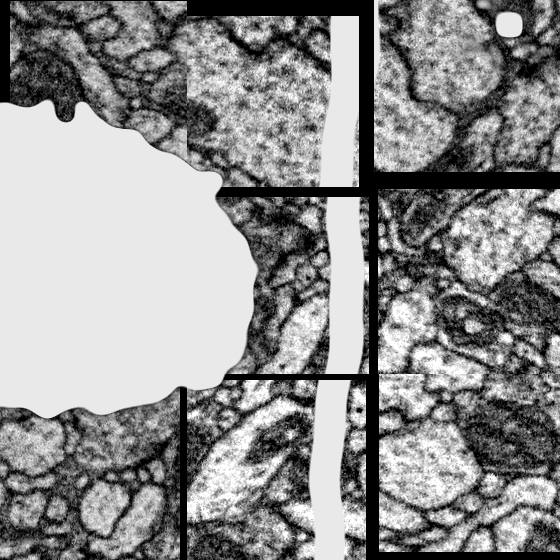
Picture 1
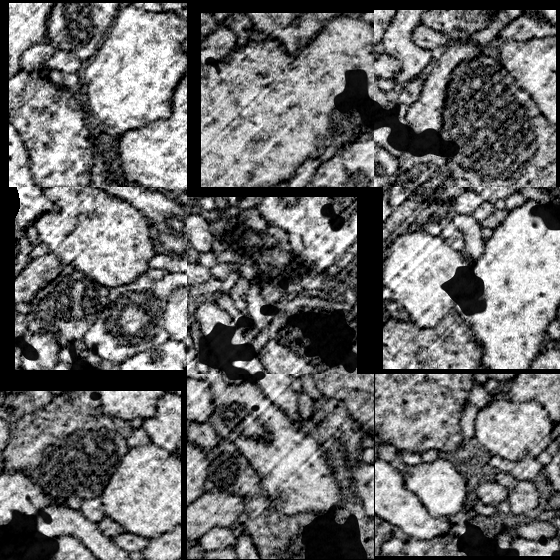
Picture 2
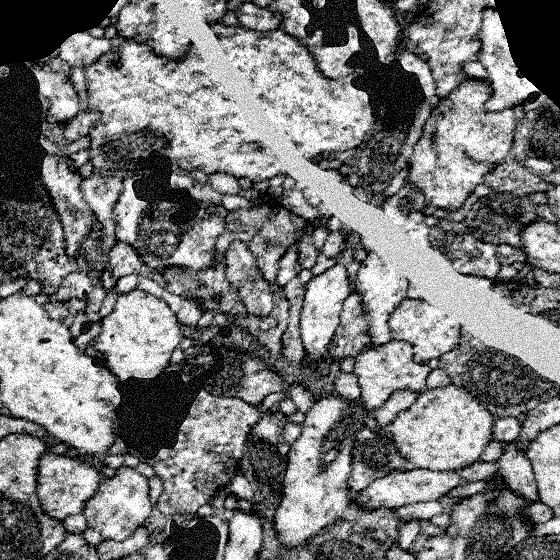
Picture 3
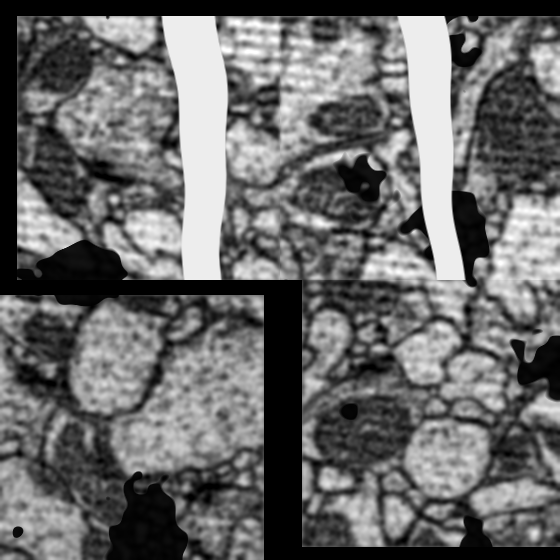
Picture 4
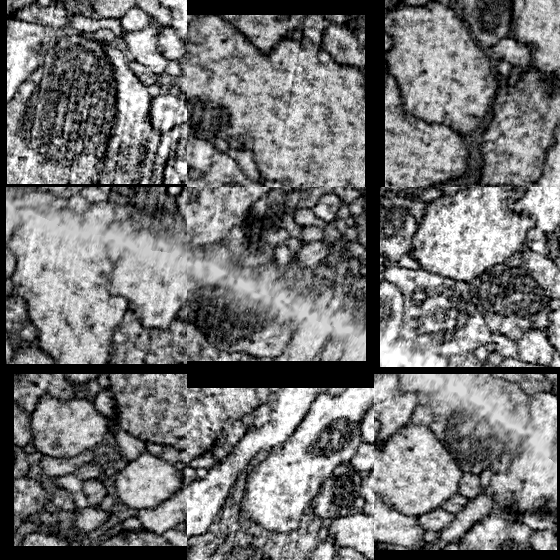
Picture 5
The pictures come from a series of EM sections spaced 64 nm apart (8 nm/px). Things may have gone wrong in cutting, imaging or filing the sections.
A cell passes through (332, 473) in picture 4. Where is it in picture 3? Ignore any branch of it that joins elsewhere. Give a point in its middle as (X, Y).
(545, 416)

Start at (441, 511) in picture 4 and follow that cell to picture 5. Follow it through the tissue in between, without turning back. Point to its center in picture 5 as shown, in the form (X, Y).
(433, 522)

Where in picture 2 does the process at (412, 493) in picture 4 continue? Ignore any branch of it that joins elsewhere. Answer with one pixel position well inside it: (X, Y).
(108, 527)

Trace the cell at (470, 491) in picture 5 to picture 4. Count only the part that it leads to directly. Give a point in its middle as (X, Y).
(394, 482)

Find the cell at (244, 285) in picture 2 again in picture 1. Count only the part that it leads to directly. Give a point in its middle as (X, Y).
(286, 296)

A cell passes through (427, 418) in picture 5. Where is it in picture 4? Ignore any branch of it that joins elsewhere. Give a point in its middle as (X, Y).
(435, 407)

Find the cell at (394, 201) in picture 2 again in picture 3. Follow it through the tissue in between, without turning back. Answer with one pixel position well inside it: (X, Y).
(125, 261)

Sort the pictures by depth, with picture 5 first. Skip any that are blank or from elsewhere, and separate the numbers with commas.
5, 2, 1, 3, 4

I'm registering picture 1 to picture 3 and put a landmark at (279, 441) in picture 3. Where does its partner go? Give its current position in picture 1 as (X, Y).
(211, 426)

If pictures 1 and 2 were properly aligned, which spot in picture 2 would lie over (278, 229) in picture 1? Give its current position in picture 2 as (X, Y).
(243, 229)

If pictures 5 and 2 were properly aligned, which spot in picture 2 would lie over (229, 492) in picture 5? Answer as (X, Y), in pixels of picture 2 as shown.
(339, 473)

